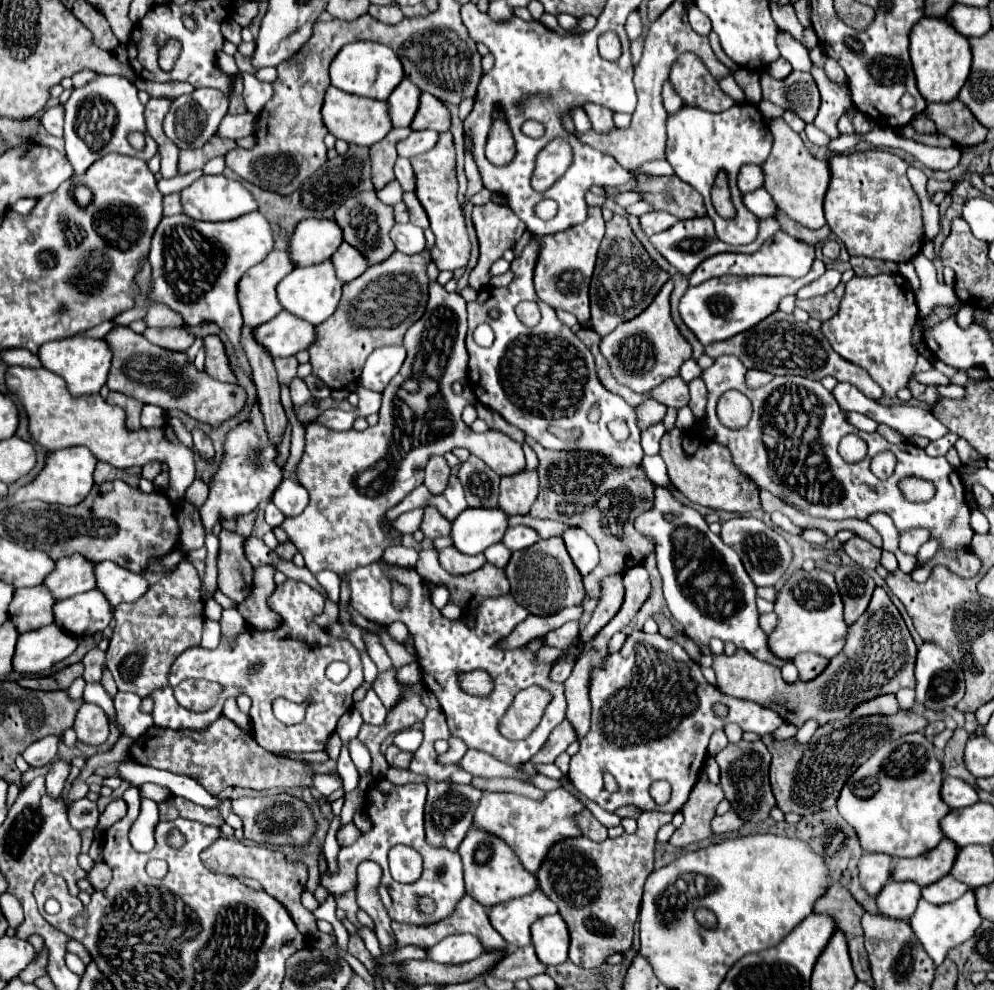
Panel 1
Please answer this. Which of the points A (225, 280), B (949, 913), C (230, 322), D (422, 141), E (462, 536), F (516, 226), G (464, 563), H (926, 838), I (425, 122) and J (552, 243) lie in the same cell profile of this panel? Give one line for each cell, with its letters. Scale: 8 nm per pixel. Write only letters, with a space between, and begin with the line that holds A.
A C
B
D
E
F
G
H
I
J

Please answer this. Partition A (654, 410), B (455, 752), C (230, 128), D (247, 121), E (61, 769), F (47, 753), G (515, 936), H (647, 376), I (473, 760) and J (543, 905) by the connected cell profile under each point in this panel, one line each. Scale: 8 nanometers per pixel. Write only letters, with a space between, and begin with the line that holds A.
A
B
C D
E
F
G J
H
I

